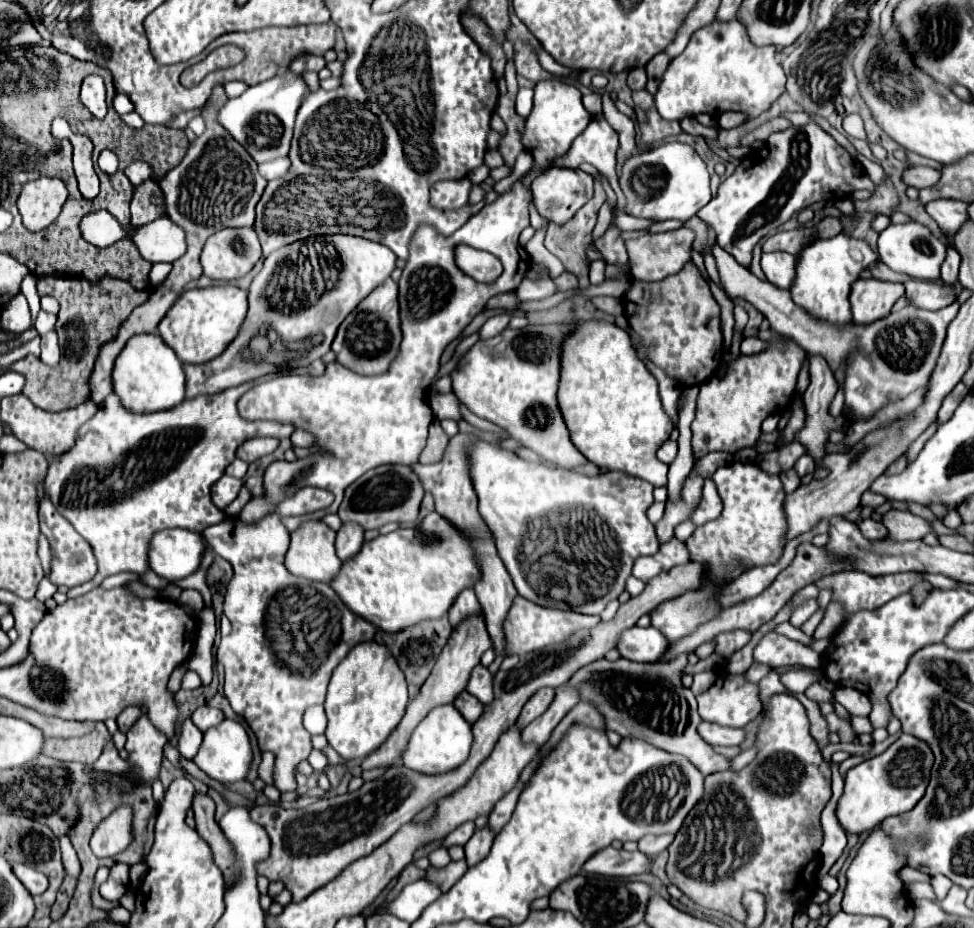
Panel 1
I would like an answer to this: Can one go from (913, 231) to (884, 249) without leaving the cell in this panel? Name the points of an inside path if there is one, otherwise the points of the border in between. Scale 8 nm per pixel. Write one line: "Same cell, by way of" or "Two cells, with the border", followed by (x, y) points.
Same cell, by way of (885, 246)

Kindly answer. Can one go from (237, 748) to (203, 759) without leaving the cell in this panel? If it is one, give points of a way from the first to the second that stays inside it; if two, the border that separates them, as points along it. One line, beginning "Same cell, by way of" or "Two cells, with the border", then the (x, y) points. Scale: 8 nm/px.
Same cell, by way of (220, 756)

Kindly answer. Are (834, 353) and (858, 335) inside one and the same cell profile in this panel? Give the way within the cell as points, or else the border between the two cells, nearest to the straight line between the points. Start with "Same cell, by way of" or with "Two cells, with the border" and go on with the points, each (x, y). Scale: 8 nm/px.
Same cell, by way of (846, 341)

